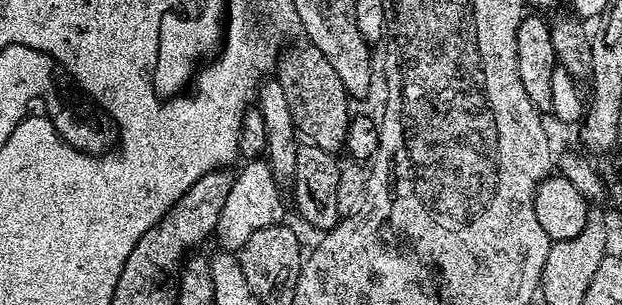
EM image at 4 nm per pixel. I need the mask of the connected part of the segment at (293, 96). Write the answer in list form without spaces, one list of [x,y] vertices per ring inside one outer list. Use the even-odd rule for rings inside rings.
[[[305,40],[299,42],[299,46],[292,47],[290,51],[287,49],[279,57],[276,65],[276,81],[280,84],[280,88],[284,88],[284,100],[288,100],[295,131],[307,143],[337,155],[346,145],[352,117],[350,111],[352,99],[347,94],[344,84],[340,84],[340,76],[336,76],[332,64],[328,64],[324,52],[320,52],[320,48],[316,48],[311,42]]]

